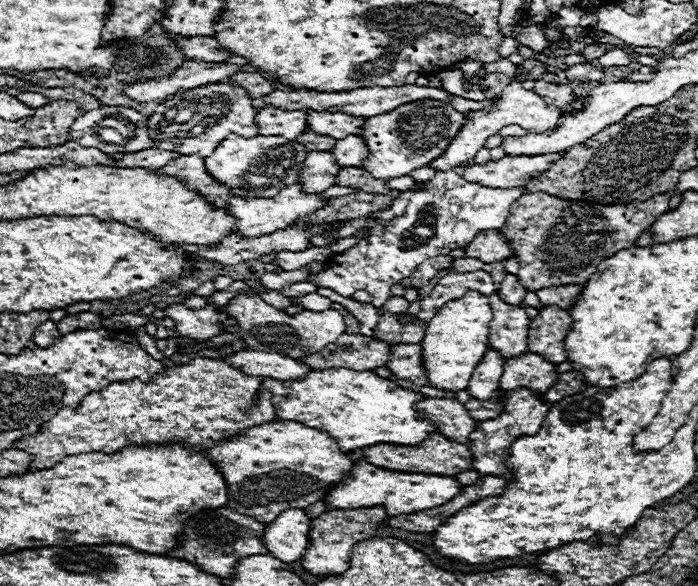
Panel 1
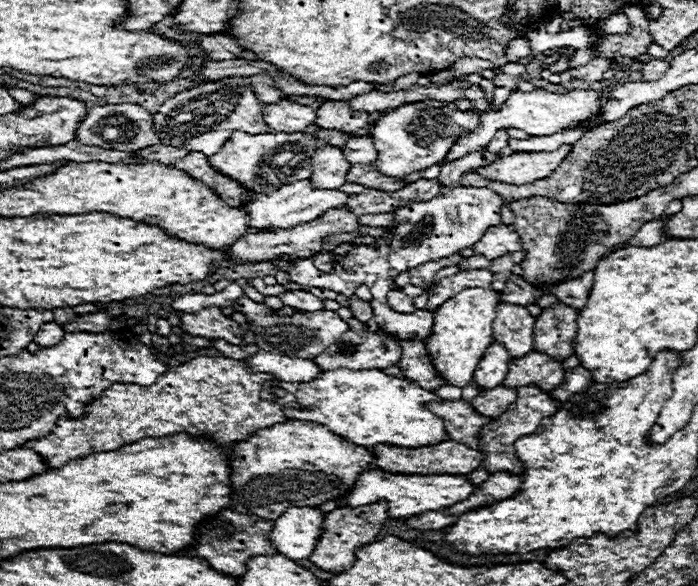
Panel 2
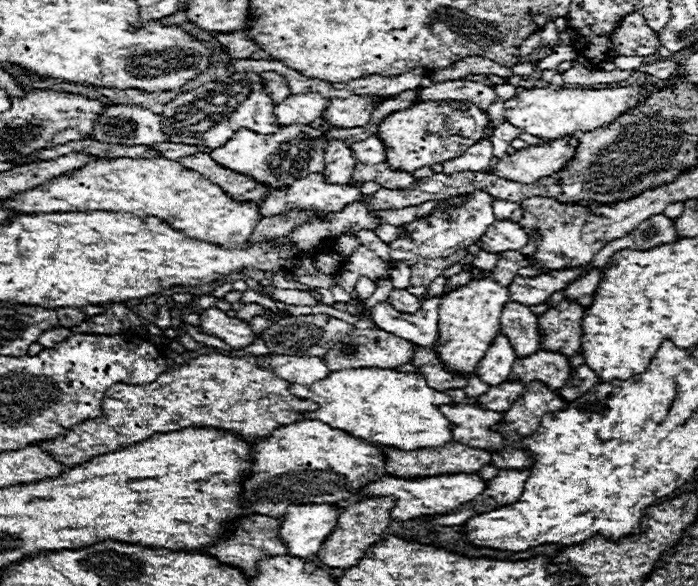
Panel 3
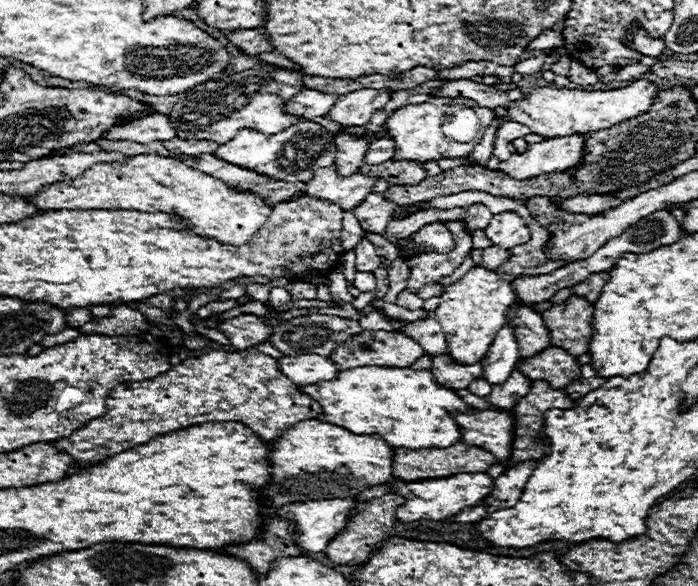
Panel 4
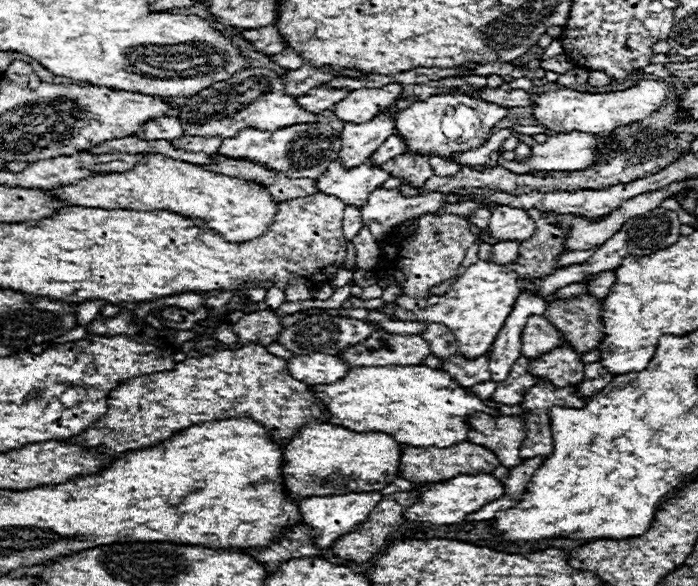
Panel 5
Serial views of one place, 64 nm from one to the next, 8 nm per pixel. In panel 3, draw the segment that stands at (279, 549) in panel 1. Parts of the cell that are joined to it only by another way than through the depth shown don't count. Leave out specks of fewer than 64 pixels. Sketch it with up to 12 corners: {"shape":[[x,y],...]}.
{"shape":[[290,506],[278,538],[294,558],[312,558],[340,508]]}

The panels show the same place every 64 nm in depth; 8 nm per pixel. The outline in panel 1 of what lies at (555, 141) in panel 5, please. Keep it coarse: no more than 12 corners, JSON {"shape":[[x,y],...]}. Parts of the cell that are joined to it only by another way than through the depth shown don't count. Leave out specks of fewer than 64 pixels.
{"shape":[[562,154],[460,166],[466,182],[524,186]]}

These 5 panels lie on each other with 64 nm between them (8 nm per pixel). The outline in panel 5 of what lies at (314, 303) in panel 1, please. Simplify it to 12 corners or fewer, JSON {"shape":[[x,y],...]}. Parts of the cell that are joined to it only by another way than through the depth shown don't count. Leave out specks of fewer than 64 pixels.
{"shape":[[272,286],[266,294],[270,308],[280,308],[286,300],[284,292]]}

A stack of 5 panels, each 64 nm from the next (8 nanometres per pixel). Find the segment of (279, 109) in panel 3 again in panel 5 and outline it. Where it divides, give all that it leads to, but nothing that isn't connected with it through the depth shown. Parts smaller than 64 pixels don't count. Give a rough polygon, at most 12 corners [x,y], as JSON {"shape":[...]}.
{"shape":[[314,88],[296,98],[306,112],[320,114],[350,90]]}

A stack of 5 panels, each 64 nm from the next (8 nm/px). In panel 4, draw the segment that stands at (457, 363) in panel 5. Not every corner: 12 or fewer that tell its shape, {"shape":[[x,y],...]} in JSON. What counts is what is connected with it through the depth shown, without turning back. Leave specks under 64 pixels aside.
{"shape":[[430,356],[442,388],[468,388],[482,366],[460,366],[450,356]]}

